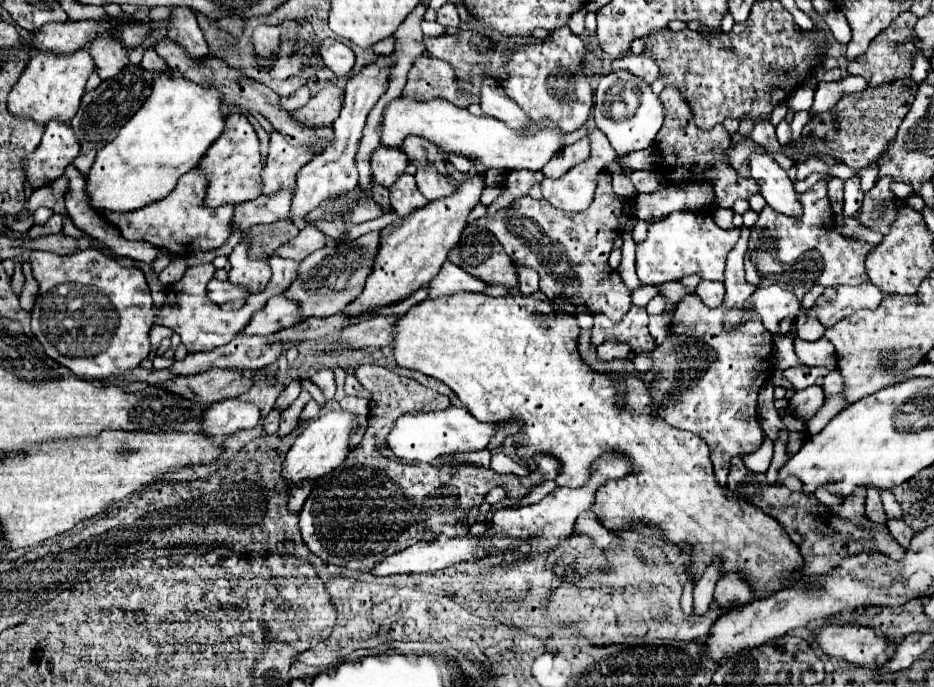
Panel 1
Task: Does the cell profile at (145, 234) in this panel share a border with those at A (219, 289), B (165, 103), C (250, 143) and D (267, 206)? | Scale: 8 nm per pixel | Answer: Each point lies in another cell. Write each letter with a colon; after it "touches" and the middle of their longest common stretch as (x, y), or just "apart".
A: apart
B: touches (154, 201)
C: touches (205, 192)
D: touches (231, 217)

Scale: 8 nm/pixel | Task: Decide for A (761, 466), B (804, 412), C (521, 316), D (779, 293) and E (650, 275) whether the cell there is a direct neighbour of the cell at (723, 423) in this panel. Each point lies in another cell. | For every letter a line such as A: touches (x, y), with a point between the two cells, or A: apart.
A: touches (756, 449)
B: apart
C: touches (680, 429)
D: touches (763, 324)
E: touches (728, 253)

